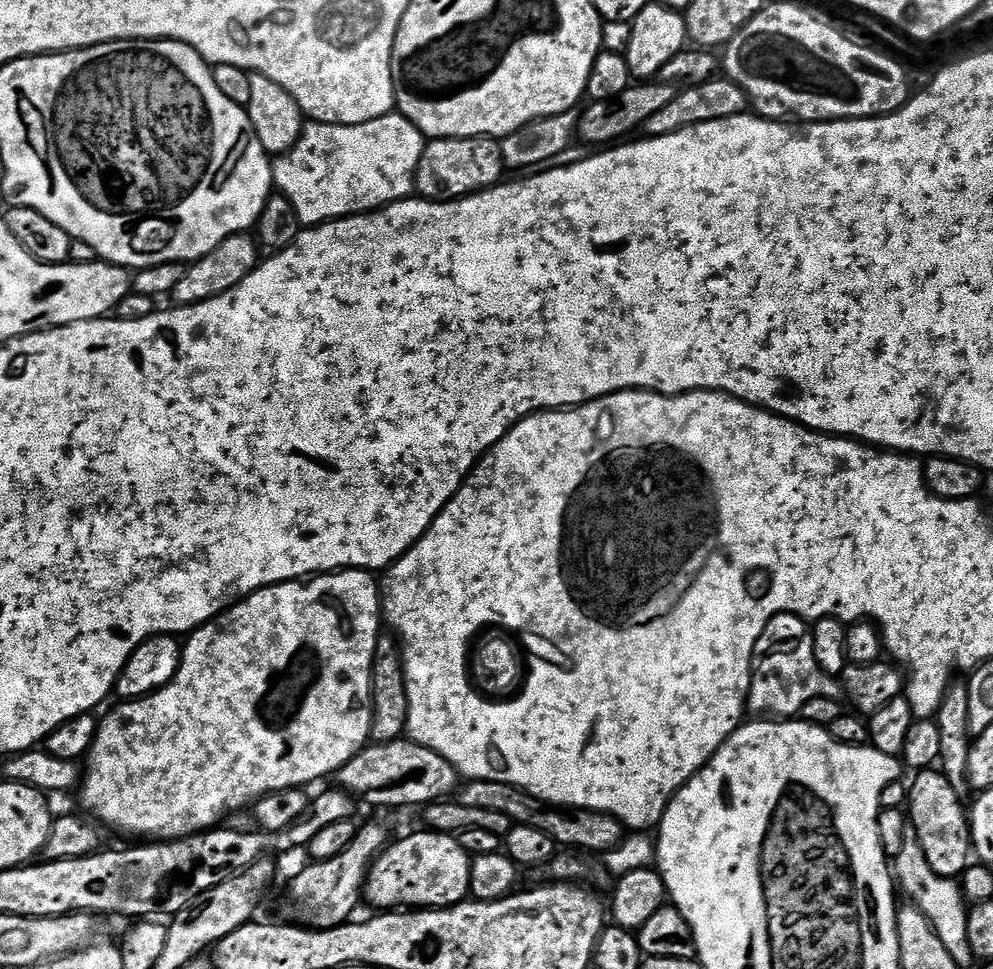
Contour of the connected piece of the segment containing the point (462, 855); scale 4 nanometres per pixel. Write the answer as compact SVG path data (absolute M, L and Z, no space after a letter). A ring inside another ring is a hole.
M427 830L416 832L405 840L389 843L388 847L372 861L368 869L368 878L364 886L363 895L376 910L396 910L401 906L411 906L416 910L430 908L453 908L456 904L463 904L469 899L472 890L472 861L473 857L461 846L455 835Z

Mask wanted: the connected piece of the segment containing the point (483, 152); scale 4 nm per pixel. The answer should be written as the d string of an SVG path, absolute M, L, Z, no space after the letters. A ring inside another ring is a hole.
M467 136L449 140L429 139L418 162L415 191L423 199L443 202L462 200L475 192L484 192L501 183L506 169L500 144L486 136Z

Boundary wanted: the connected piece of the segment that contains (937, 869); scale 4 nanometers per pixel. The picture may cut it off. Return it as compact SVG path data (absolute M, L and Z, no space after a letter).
M920 770L915 773L915 776L916 781L913 782L912 788L910 784L906 792L906 808L910 813L910 824L914 829L914 834L926 854L926 862L930 862L930 870L934 870L934 874L949 878L963 877L964 872L970 866L970 861L973 859L974 849L970 816L966 811L966 804L960 801L962 799L961 793L956 792L943 771Z

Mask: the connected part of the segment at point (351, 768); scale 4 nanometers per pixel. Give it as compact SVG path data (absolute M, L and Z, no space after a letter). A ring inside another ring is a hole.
M404 738L365 747L340 769L338 779L343 791L356 798L361 796L366 803L380 808L404 808L407 804L428 806L451 797L448 795L452 791L453 795L458 788L456 767L445 756Z

